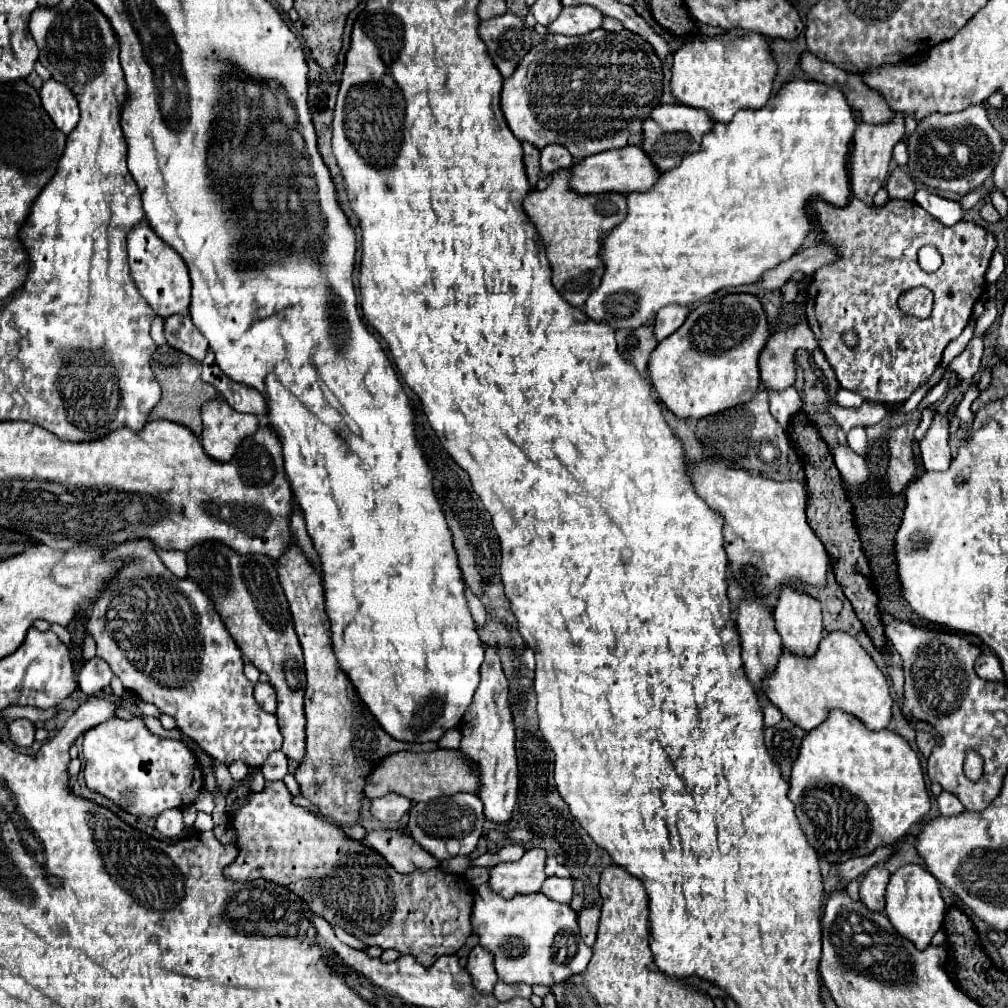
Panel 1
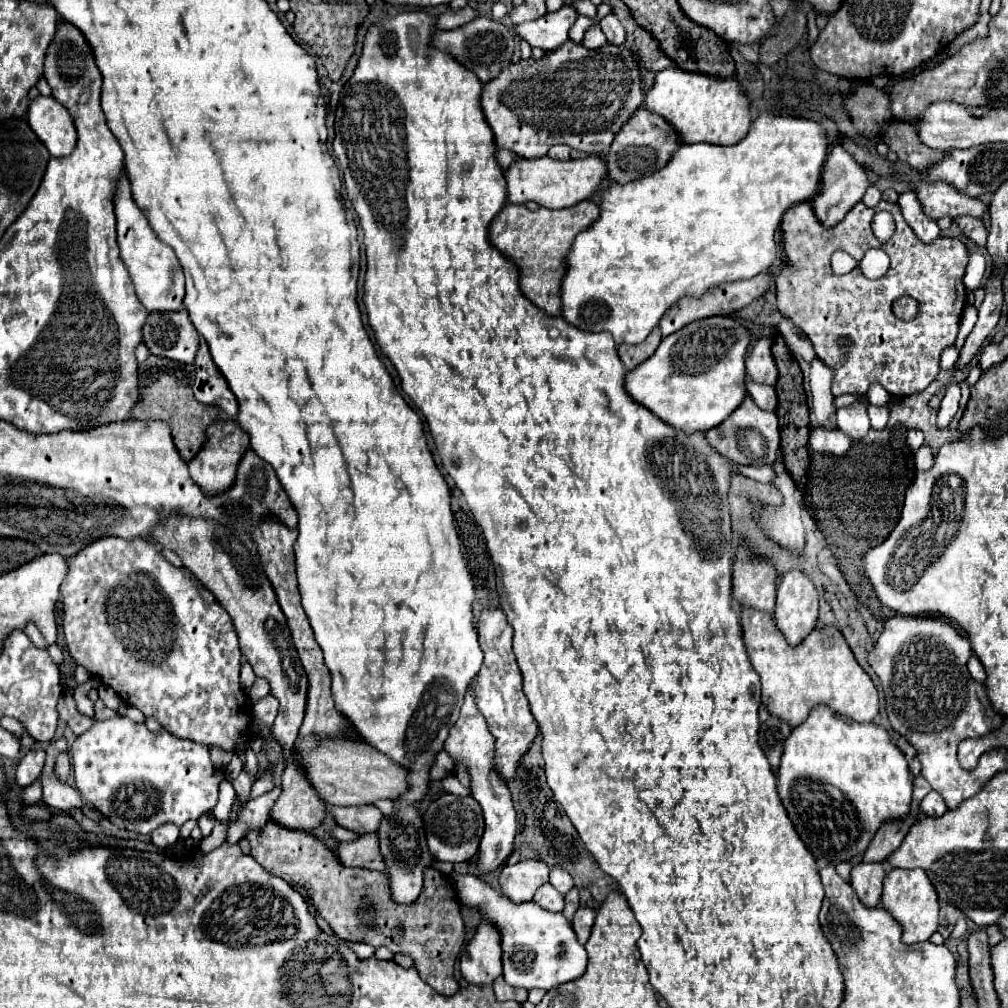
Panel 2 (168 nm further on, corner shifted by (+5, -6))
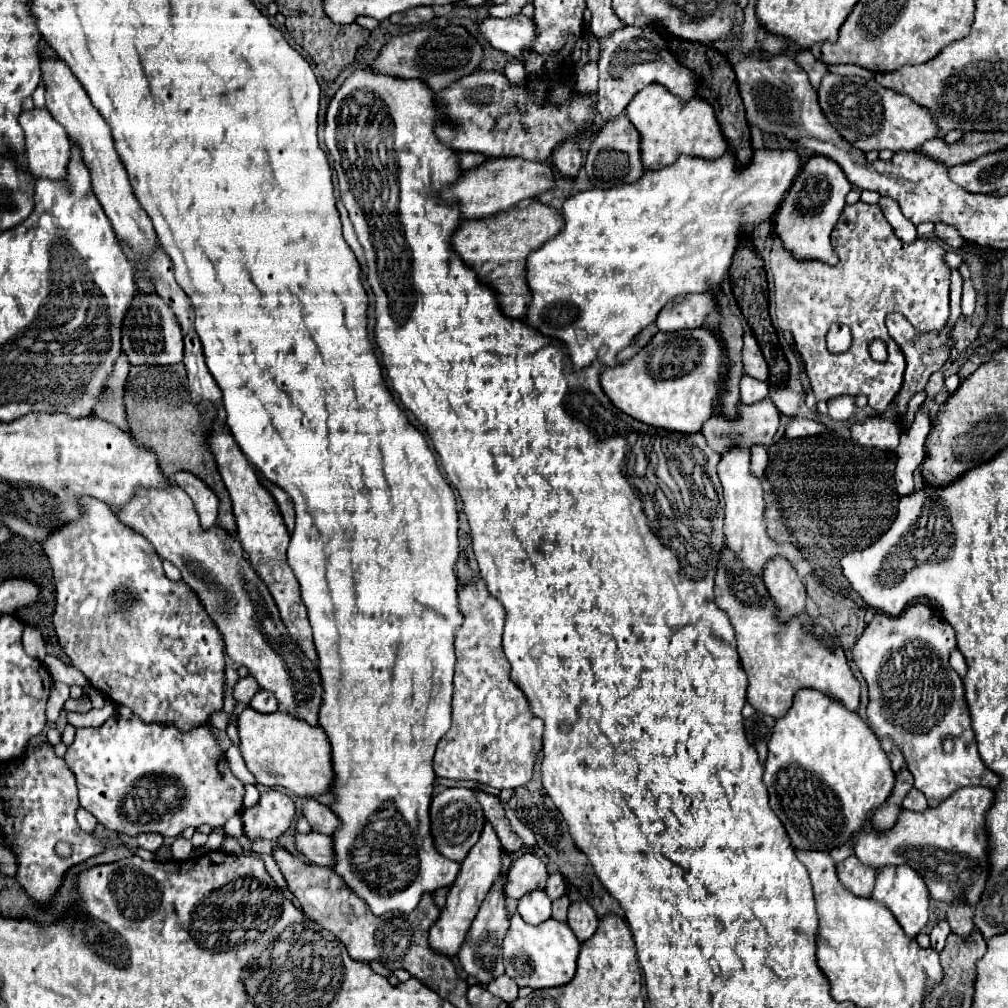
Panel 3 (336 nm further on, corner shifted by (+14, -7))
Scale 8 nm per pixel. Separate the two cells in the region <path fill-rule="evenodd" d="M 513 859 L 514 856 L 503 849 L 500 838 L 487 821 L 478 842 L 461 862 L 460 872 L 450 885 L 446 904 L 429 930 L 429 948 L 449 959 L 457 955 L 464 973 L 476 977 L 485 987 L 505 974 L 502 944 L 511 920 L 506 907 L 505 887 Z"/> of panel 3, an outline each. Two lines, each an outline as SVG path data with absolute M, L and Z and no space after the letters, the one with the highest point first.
M487 821L478 842L470 849L466 859L461 862L460 872L456 875L454 883L450 885L446 904L440 910L440 915L429 930L429 948L433 949L434 953L447 956L449 959L459 954L459 950L466 939L470 925L476 913L478 913L480 905L485 900L489 888L493 886L494 881L500 876L502 849L503 844L500 843L500 838L498 838L494 828Z
M502 849L502 868L500 876L494 881L494 884L489 888L485 900L483 900L478 913L474 917L470 925L466 939L464 940L457 957L461 964L464 973L469 976L474 976L479 980L480 985L488 985L492 980L505 974L505 966L503 961L503 940L510 928L511 914L506 907L505 887L507 883L507 872L510 871L514 856Z

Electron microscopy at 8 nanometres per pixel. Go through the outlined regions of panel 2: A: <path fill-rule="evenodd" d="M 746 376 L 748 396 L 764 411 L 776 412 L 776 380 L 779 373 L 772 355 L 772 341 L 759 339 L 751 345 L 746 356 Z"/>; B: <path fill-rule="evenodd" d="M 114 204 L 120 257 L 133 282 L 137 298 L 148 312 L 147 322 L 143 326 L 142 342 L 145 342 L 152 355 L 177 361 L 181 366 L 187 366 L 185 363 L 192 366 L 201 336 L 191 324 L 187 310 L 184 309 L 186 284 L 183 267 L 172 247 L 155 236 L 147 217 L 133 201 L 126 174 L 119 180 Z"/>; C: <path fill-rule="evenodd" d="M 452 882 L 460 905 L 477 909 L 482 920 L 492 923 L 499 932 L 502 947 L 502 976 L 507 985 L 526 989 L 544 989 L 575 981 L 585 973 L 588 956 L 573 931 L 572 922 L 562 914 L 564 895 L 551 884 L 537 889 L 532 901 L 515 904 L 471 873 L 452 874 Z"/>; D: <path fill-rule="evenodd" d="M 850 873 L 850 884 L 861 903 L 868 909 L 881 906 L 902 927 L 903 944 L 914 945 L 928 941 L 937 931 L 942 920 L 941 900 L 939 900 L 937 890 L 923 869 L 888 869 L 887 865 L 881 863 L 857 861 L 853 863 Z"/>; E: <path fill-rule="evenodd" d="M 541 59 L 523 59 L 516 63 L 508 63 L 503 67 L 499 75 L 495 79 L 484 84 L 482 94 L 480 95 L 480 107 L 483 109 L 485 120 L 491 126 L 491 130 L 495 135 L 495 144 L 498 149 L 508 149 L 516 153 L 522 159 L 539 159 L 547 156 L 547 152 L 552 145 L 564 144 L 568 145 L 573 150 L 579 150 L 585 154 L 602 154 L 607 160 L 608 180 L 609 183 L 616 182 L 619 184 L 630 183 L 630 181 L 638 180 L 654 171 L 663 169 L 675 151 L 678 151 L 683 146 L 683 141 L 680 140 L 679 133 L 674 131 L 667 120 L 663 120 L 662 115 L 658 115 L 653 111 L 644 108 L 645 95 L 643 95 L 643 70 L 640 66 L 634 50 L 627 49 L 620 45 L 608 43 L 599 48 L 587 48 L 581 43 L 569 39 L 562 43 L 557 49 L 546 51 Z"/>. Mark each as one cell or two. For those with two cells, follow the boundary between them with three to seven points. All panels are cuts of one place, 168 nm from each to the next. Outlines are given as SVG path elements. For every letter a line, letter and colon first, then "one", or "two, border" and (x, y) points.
A: two, border (747, 381), (761, 383), (774, 386)
B: two, border (183, 309), (165, 310), (148, 312)
C: two, border (532, 900), (546, 910), (561, 912)
D: two, border (887, 868), (881, 887), (880, 905)
E: two, border (643, 108), (640, 108), (618, 130), (603, 155)

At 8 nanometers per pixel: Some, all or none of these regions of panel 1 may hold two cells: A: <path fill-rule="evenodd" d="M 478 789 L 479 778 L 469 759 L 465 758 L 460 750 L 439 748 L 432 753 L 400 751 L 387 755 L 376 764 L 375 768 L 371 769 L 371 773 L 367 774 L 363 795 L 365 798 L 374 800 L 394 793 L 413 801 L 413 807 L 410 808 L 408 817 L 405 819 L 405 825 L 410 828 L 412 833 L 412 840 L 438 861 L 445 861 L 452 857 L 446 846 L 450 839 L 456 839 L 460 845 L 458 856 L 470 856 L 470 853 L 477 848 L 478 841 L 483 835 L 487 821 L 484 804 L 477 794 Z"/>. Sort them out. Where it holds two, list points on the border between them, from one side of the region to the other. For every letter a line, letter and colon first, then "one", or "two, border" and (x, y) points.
A: two, border (476, 794), (460, 791), (414, 803)

